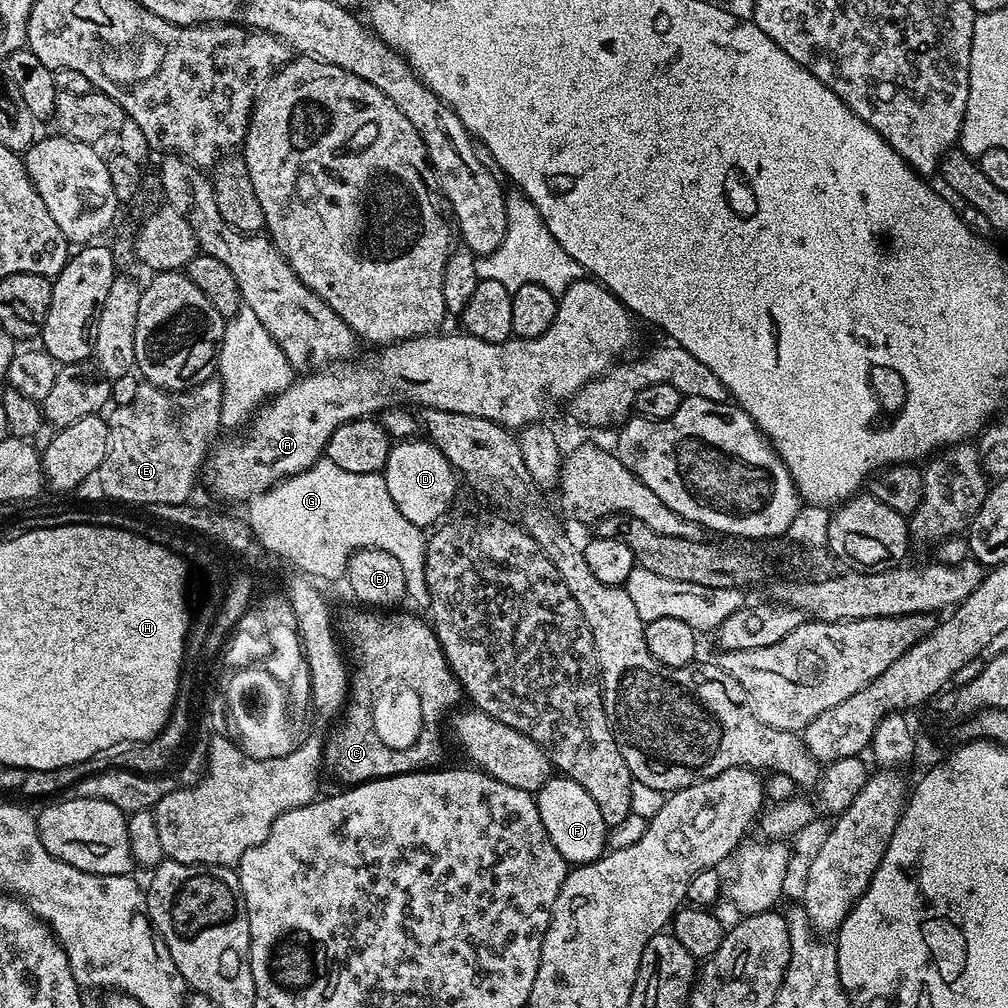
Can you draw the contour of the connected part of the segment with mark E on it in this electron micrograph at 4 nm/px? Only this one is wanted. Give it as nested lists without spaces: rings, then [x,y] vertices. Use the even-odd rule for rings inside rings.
[[[213,378],[202,382],[198,386],[188,388],[185,392],[166,392],[162,388],[156,388],[147,382],[141,382],[138,386],[138,394],[134,394],[134,402],[126,402],[125,404],[113,407],[112,416],[107,417],[108,422],[108,449],[106,450],[106,458],[100,463],[98,473],[98,481],[100,480],[100,488],[112,500],[121,500],[124,504],[145,504],[151,506],[153,504],[183,504],[189,499],[188,496],[195,486],[196,480],[198,484],[198,473],[201,471],[202,465],[205,463],[206,457],[210,451],[210,445],[213,443],[212,435],[216,431],[221,431],[220,415],[222,414],[222,396],[223,390],[219,379]]]

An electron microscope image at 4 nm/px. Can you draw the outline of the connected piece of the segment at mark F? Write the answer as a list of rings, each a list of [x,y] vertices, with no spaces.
[[[563,774],[553,775],[551,780],[535,793],[538,814],[542,818],[542,826],[546,826],[546,834],[550,834],[550,842],[567,860],[569,865],[579,866],[591,864],[600,859],[606,851],[610,825],[602,818],[602,810],[594,803],[594,798],[582,790],[578,782],[569,780]]]

